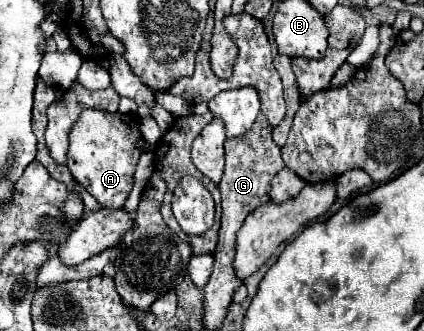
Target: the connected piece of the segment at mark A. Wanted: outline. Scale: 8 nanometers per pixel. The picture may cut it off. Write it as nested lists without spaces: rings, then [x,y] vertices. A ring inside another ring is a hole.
[[[85,109],[79,115],[79,121],[73,125],[73,131],[69,135],[71,145],[69,145],[67,167],[73,179],[77,179],[105,209],[123,207],[127,201],[127,195],[133,189],[133,173],[143,153],[143,137],[139,133],[137,123],[135,123],[135,131],[131,123],[133,119],[129,119],[127,123],[119,111],[103,113],[99,109]],[[81,119],[89,119],[89,121],[81,121]]]

